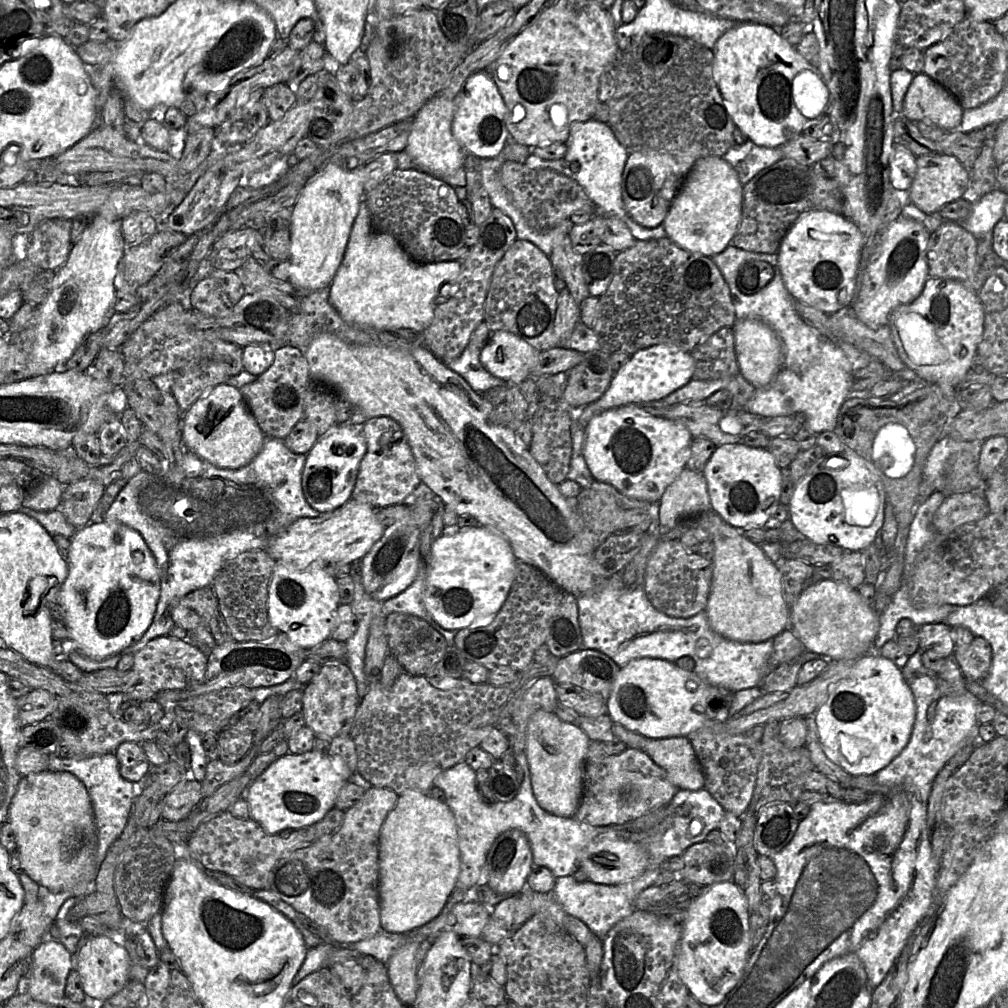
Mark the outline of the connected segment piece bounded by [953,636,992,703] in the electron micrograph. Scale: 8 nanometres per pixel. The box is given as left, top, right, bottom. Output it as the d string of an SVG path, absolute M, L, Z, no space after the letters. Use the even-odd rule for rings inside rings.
M975 636L967 649L956 649L955 646L953 656L967 682L967 691L980 702L989 703L989 694L983 686L983 681L991 668L990 643L980 636Z

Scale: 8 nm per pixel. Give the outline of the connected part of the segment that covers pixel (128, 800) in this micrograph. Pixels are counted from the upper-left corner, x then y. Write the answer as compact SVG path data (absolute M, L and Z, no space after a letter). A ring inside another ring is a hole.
M114 753L87 757L60 758L49 755L47 770L70 772L85 786L93 807L95 823L98 830L98 847L96 856L96 874L100 864L112 843L123 832L134 799L138 796L138 786L124 779L119 773L119 762Z

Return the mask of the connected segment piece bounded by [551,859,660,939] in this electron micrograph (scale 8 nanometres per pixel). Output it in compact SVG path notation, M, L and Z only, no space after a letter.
M649 859L649 865L647 869L637 878L626 883L616 885L602 885L591 881L580 883L576 881L572 876L559 877L556 880L554 889L551 894L561 905L566 914L571 915L584 922L595 935L603 939L617 922L628 917L636 910L636 898L643 890L653 886L656 883L657 877L659 875L659 870L660 866L654 866L652 863L650 864Z

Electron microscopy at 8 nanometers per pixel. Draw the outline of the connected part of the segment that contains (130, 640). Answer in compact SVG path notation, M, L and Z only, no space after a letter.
M90 522L88 525L78 528L70 539L68 575L58 592L58 602L66 614L65 625L69 632L69 638L67 640L71 642L71 651L77 650L90 659L102 660L138 641L150 627L161 594L160 571L157 561L142 535L135 529L120 522Z

